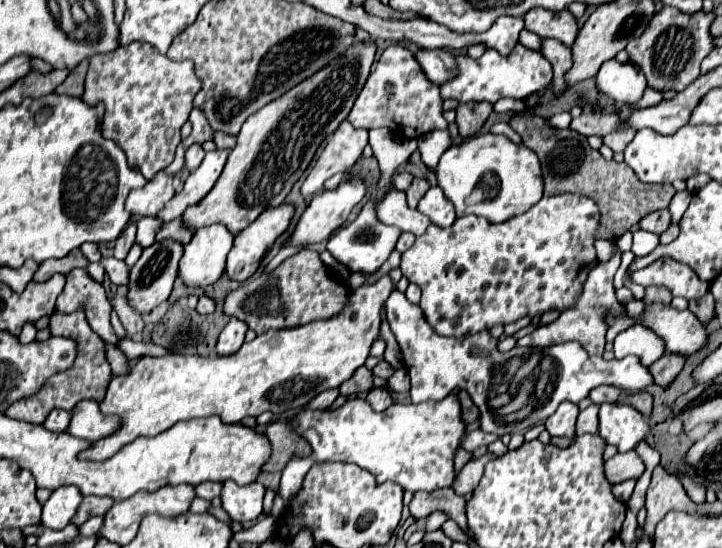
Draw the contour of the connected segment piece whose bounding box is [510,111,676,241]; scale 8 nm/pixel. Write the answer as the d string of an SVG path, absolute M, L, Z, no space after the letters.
M530 111L516 115L510 125L516 133L522 135L522 141L528 149L532 149L544 171L544 197L552 197L558 193L576 193L590 197L600 209L600 227L596 231L596 239L616 241L620 235L632 229L632 225L640 223L648 213L658 209L668 209L670 199L676 189L672 185L640 185L636 181L636 173L628 169L626 163L606 161L598 151L594 151L586 137L572 133L570 129L552 129L546 119L536 117Z

